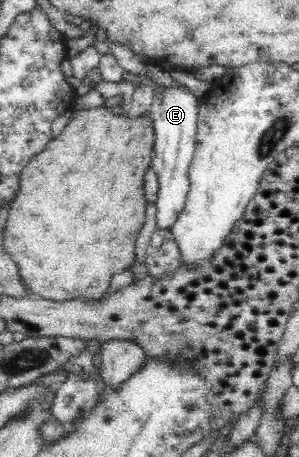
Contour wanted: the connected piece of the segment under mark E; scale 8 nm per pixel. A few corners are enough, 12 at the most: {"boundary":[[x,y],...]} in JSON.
{"boundary":[[154,85],[158,230],[185,204],[199,97]]}

